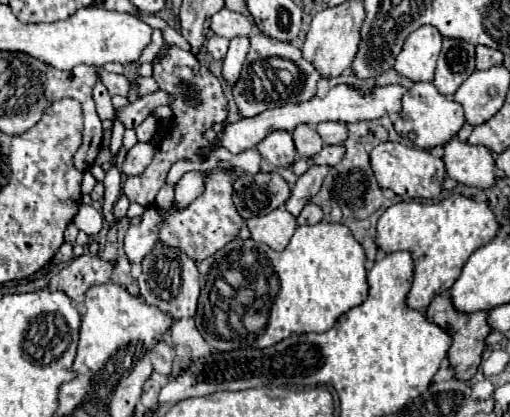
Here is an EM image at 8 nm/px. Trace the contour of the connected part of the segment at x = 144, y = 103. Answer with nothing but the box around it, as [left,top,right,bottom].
[118,89,170,129]

